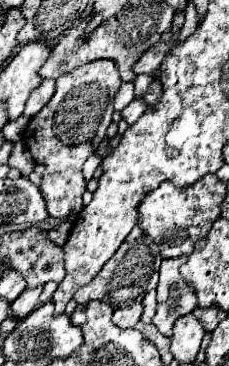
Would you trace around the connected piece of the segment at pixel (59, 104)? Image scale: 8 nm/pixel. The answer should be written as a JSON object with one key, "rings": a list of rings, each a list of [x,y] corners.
{"rings":[[[91,61],[57,79],[57,91],[51,101],[29,121],[23,141],[29,147],[37,163],[45,165],[41,193],[47,203],[47,211],[55,219],[67,219],[71,211],[83,209],[83,193],[87,183],[81,167],[89,155],[95,153],[105,139],[105,131],[113,115],[113,97],[121,85],[117,63]]]}

